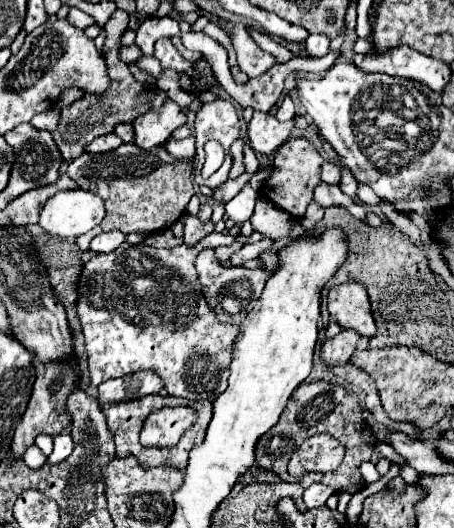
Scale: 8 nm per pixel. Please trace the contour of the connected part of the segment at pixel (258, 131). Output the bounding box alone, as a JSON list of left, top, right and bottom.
[248,111,293,155]

